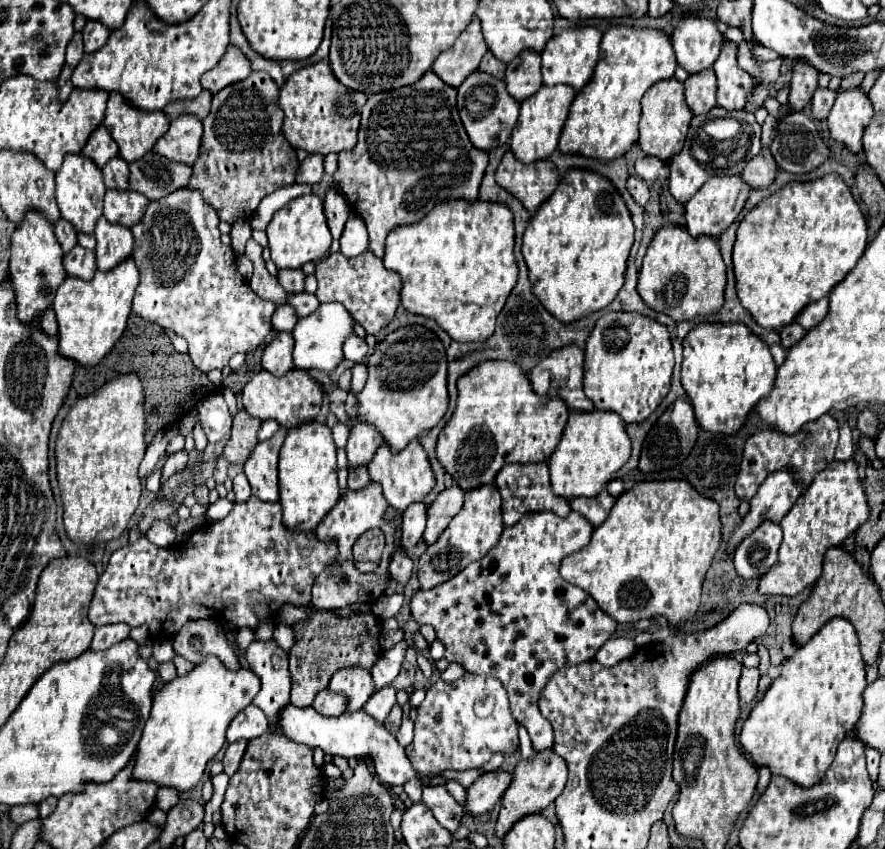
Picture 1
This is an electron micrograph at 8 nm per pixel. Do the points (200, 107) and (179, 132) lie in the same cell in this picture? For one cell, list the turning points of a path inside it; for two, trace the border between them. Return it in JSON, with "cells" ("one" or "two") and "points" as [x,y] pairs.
{"cells":"two","points":[[171,120],[177,119],[178,117],[180,117],[180,115],[194,115],[195,118],[198,118],[200,119],[200,121],[202,121]]}

